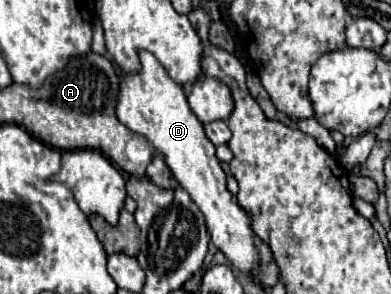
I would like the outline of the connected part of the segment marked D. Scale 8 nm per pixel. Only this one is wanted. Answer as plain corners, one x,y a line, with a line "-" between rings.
141,49
137,51
137,55
141,69
135,73
125,73
119,83
115,105
117,119
131,131
147,137
153,143
155,151
165,157
173,177
191,195
193,203
205,215
211,241
239,271
249,275
249,271
259,261
253,243
255,235
249,223
251,219
237,203
233,203
233,197
225,187
225,173
215,157
215,145
207,141
201,121
189,109
183,87
179,87
179,83
169,77
165,67
149,51

